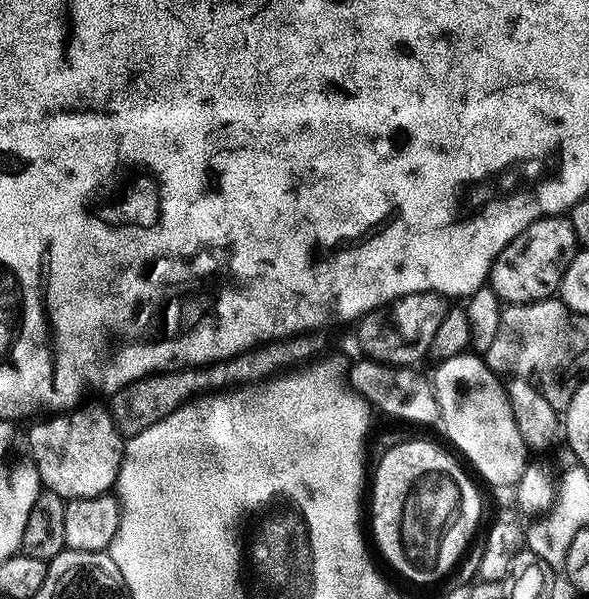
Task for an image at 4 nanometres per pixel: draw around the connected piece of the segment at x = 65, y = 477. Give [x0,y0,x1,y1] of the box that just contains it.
[26,406,124,501]

